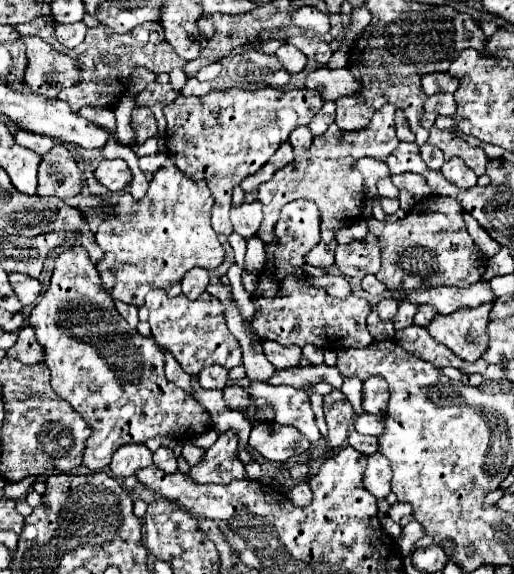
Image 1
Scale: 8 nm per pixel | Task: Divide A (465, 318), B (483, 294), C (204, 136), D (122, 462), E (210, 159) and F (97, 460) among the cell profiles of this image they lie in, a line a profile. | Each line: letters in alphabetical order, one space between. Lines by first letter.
A
B
C E
D
F

